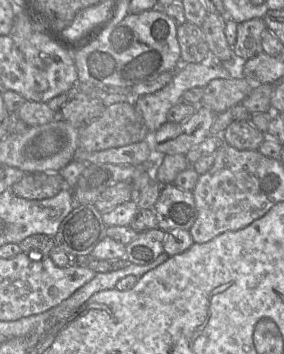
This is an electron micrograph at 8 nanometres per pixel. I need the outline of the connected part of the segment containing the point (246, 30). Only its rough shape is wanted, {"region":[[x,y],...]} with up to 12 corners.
{"region":[[260,18],[237,23],[234,59],[245,62],[263,52]]}

